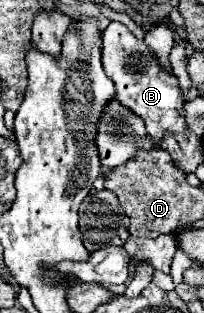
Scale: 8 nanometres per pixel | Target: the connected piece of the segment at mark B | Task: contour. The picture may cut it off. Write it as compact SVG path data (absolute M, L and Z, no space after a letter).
M111 22L103 32L103 68L117 86L117 100L145 120L147 134L159 142L163 132L185 132L183 94L177 78L165 72L143 40L137 40L127 26Z

